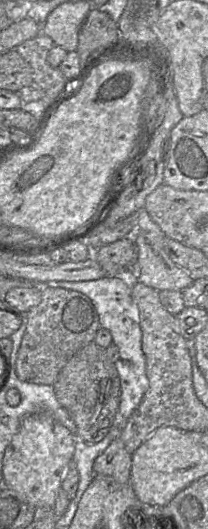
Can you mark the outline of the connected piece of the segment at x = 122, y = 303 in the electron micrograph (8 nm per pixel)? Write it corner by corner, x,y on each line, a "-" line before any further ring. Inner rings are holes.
107,276
91,281
52,281
46,285
79,291
89,297
98,312
101,328
110,331
112,343
119,349
119,358
115,362
115,367
121,384
120,403
113,426
122,427
123,430
127,420
138,407
148,389
149,381
146,373
146,357
142,350
139,309
131,297
130,279
123,276

